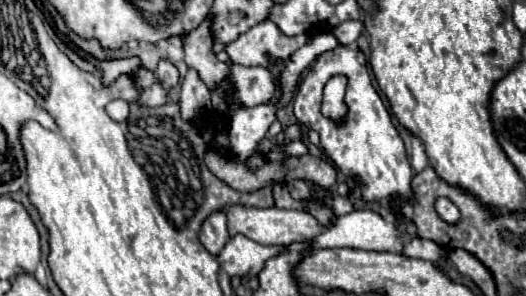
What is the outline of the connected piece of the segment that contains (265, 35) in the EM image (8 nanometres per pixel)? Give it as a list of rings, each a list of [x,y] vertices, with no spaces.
[[[265,20],[249,28],[235,42],[225,44],[225,52],[235,64],[269,66],[269,56],[275,56],[277,60],[283,62],[305,42],[307,42],[307,34],[287,38],[279,32],[277,26],[273,26],[271,20]]]

